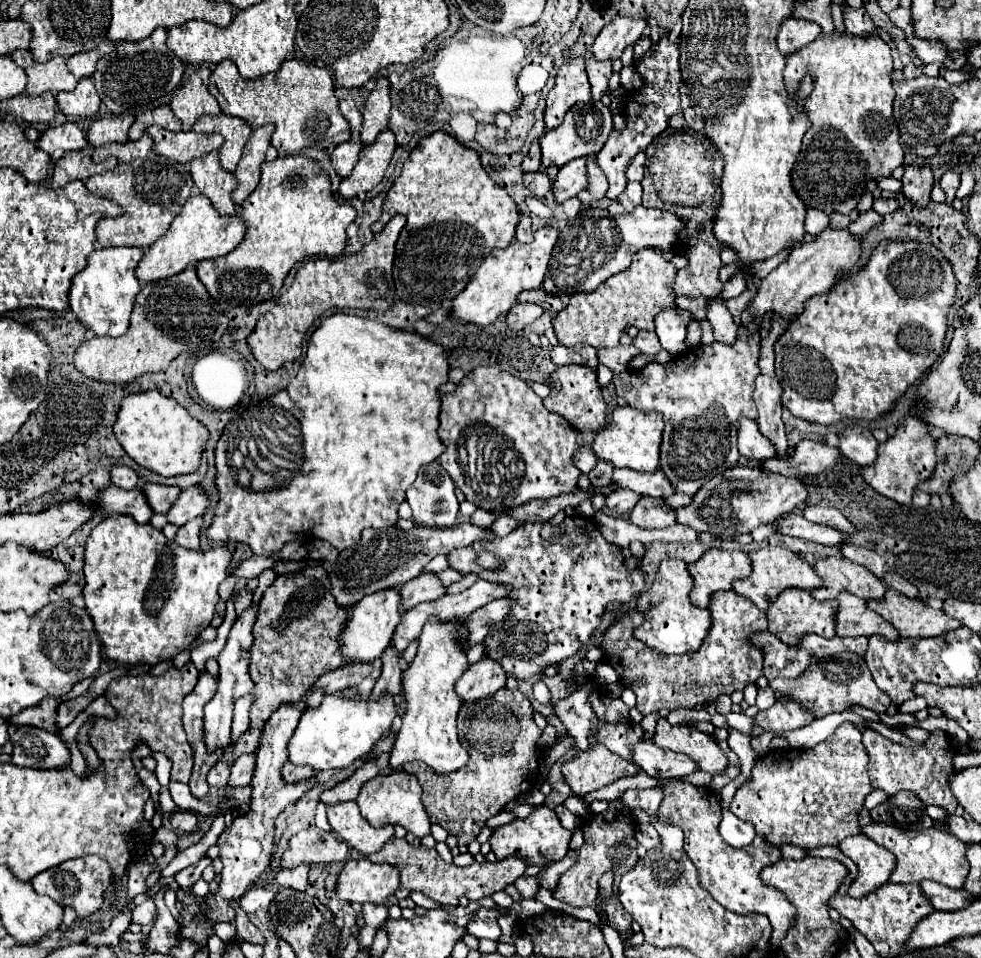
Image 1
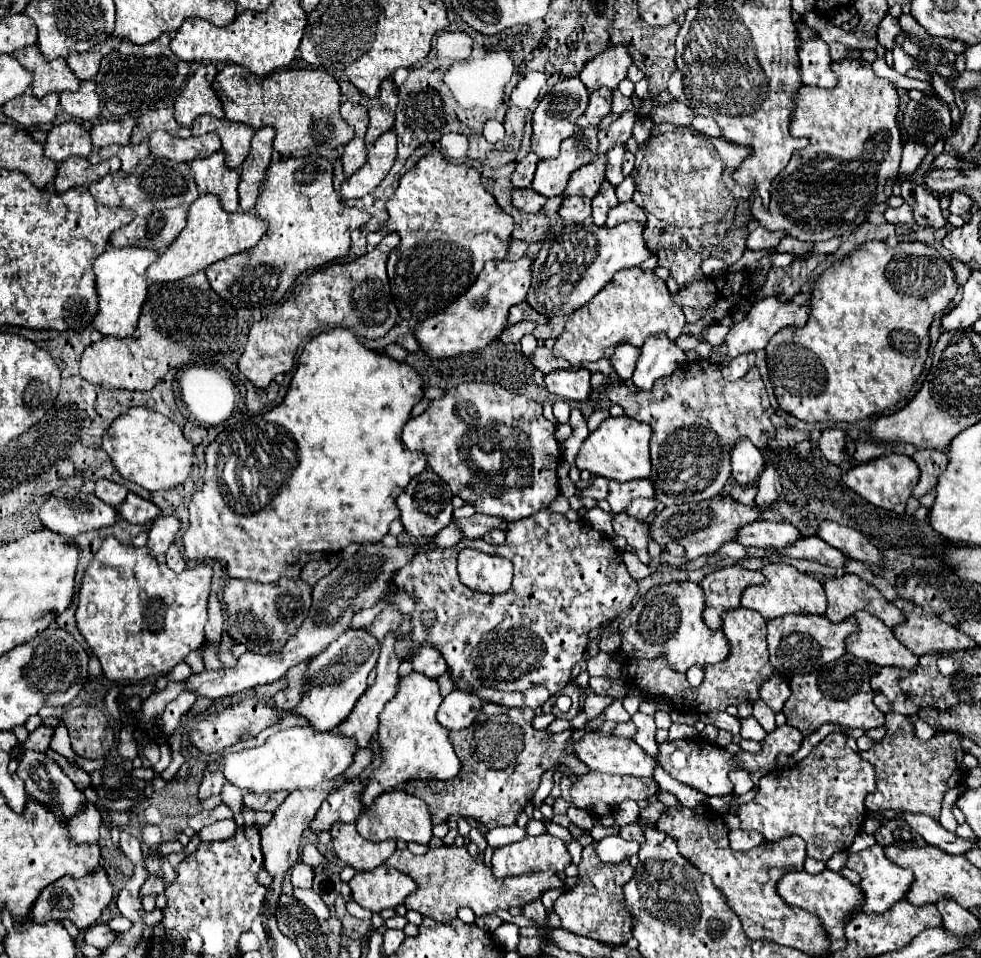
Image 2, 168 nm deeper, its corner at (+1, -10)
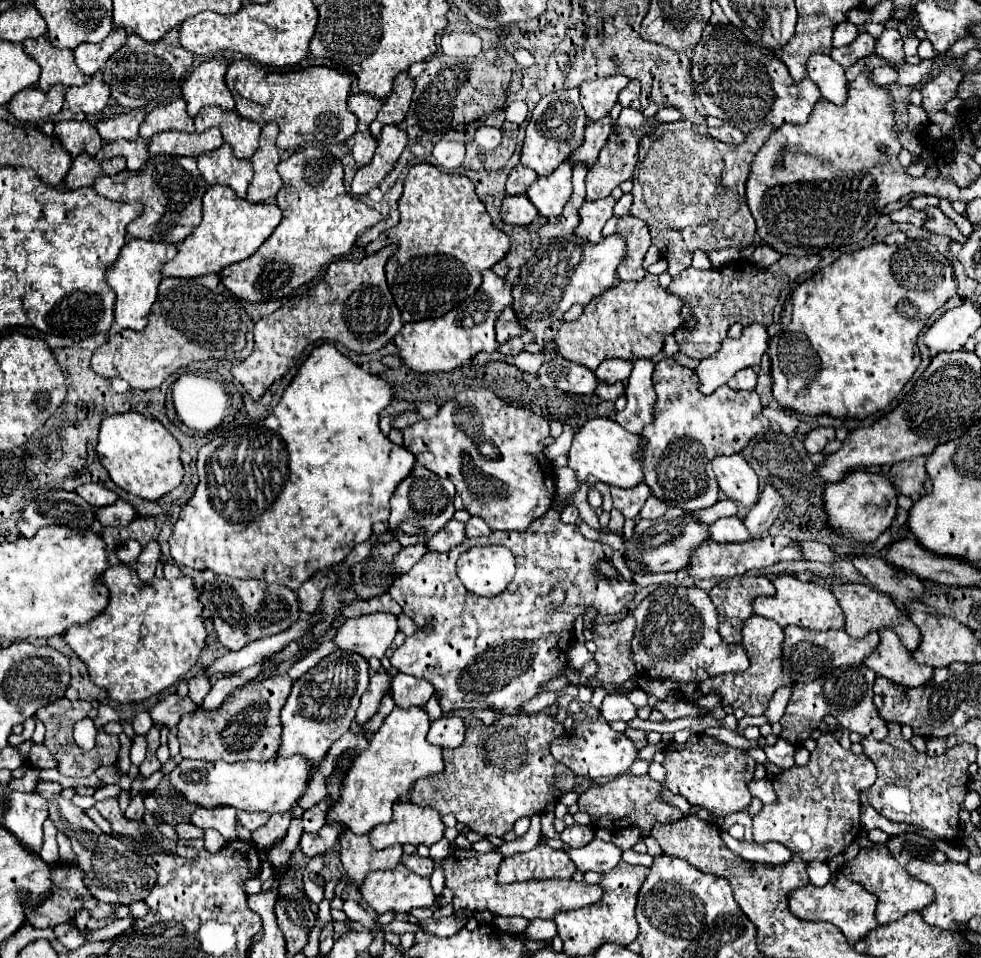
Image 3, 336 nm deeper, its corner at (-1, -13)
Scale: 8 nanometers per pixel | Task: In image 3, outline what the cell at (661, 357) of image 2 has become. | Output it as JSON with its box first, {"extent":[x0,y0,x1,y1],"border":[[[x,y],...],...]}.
{"extent":[615,360,657,434],"border":[[[637,360],[633,364],[629,384],[625,388],[627,406],[615,414],[615,420],[631,434],[641,434],[643,428],[653,420],[653,404],[657,400],[651,382],[653,368],[655,366],[651,360]]]}

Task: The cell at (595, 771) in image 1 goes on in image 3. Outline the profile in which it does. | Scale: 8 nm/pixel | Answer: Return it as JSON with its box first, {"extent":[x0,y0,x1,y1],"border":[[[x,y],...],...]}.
{"extent":[579,774,683,838],"border":[[[623,774],[617,778],[611,778],[603,784],[595,784],[591,786],[587,792],[583,792],[579,796],[579,810],[587,812],[591,816],[591,826],[593,828],[605,828],[605,830],[615,830],[619,826],[619,830],[623,828],[639,828],[641,838],[647,838],[651,834],[651,828],[655,822],[661,824],[673,824],[677,820],[683,818],[683,812],[671,804],[667,804],[661,798],[663,786],[655,780],[651,780],[649,774],[643,776],[631,776],[631,774]]]}

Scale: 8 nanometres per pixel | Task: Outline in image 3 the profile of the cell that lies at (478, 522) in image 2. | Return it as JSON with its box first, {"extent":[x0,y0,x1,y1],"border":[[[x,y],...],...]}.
{"extent":[425,520,465,552],"border":[[[449,520],[445,524],[445,528],[441,528],[435,536],[431,536],[427,542],[425,542],[425,548],[429,552],[447,552],[451,546],[459,544],[463,538],[465,538],[465,532],[463,532],[463,526],[461,522],[457,520]]]}

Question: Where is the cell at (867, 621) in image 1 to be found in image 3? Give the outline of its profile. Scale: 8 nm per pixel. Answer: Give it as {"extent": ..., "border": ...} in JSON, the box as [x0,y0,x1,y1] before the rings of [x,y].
{"extent":[865,628,933,688],"border":[[[887,628],[879,636],[881,642],[877,652],[871,652],[871,656],[867,656],[865,660],[867,668],[871,668],[877,676],[883,676],[895,684],[909,688],[917,688],[931,682],[933,668],[917,664],[895,632]]]}

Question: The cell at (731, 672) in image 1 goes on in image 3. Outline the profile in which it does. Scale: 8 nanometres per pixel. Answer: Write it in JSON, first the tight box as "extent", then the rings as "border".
{"extent":[699,614,785,716],"border":[[[757,614],[751,616],[751,620],[747,620],[747,624],[743,626],[743,648],[751,656],[751,668],[747,672],[707,678],[705,682],[699,684],[701,692],[703,694],[717,692],[723,698],[723,706],[743,708],[749,716],[763,716],[773,692],[785,684],[785,674],[783,674],[783,664],[781,664],[783,640],[785,640],[785,634],[779,624]]]}

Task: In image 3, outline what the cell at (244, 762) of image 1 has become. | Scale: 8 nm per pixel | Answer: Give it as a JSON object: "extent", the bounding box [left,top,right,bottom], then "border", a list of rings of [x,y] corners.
{"extent":[175,822,203,840],"border":[[[181,822],[175,826],[175,832],[177,832],[177,838],[179,840],[195,840],[195,838],[203,838],[203,832],[199,832],[199,828],[195,828],[193,824],[189,822]]]}

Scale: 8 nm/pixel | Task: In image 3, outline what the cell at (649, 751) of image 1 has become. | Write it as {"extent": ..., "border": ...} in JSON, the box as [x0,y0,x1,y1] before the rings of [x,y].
{"extent":[551,720,637,778],"border":[[[585,720],[575,724],[571,730],[565,730],[563,736],[555,738],[551,744],[551,756],[565,764],[571,772],[585,778],[611,778],[625,774],[633,760],[637,758],[635,744],[625,736],[615,732],[605,720]]]}

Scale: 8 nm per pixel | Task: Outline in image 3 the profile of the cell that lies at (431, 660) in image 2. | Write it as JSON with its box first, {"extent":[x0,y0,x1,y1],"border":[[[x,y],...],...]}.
{"extent":[391,674,431,708],"border":[[[397,674],[391,680],[391,696],[395,706],[399,708],[413,708],[413,706],[423,706],[431,698],[431,684],[425,680],[415,680],[413,676],[407,674]]]}

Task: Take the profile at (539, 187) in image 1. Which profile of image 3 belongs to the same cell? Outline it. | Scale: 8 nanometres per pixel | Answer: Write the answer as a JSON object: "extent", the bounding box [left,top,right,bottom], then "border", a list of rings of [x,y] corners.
{"extent":[499,194,537,226],"border":[[[521,194],[521,196],[505,196],[499,208],[499,216],[505,224],[529,226],[535,222],[537,212],[535,208],[531,208],[531,202],[527,200],[527,196]]]}

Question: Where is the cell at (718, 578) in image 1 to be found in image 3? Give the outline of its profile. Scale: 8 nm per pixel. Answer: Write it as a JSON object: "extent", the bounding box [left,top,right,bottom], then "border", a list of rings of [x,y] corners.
{"extent":[709,576,775,644],"border":[[[739,576],[721,580],[709,592],[719,612],[719,634],[727,644],[741,644],[741,630],[749,616],[753,616],[753,600],[759,596],[775,596],[773,582],[759,576]]]}

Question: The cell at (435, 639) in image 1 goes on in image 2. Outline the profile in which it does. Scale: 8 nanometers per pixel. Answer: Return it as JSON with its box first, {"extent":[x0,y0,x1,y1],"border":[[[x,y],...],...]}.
{"extent":[361,673,461,807],"border":[[[409,673],[397,683],[397,695],[385,705],[379,715],[379,741],[383,743],[383,753],[377,755],[371,767],[361,775],[369,779],[363,793],[363,803],[369,807],[373,799],[385,791],[391,791],[413,779],[439,779],[449,781],[461,771],[461,761],[449,739],[449,729],[437,721],[437,709],[441,705],[439,681],[423,673]]]}

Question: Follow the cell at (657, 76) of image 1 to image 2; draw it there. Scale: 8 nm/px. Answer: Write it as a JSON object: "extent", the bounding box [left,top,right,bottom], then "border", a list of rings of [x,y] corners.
{"extent":[593,179,619,225],"border":[[[605,179],[603,183],[601,183],[601,189],[599,189],[599,193],[593,197],[593,223],[595,225],[605,225],[605,221],[607,221],[607,211],[611,209],[611,207],[615,207],[619,201],[617,201],[617,197],[615,197],[615,187]]]}

